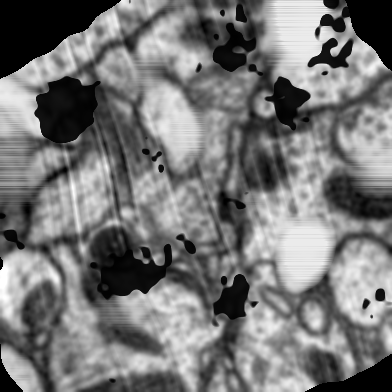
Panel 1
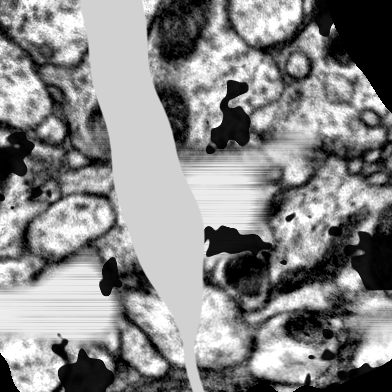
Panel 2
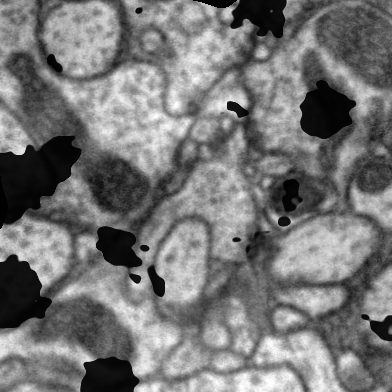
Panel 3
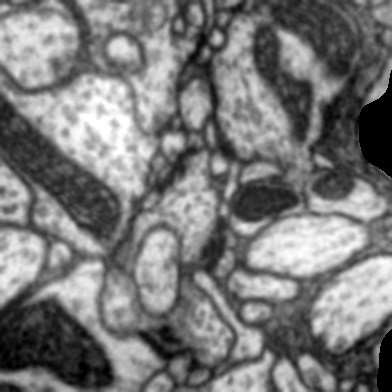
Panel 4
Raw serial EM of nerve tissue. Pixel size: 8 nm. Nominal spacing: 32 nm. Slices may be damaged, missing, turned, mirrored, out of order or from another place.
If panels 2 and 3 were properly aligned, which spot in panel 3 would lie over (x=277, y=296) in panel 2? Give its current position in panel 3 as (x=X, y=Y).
(x=332, y=180)

